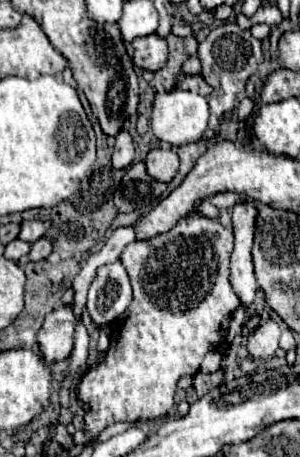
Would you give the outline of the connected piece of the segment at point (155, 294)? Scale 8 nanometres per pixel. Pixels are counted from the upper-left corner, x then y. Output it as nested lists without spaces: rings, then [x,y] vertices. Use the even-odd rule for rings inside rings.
[[[192,215],[180,219],[178,225],[162,235],[156,235],[148,241],[134,241],[122,251],[122,265],[130,277],[134,289],[134,301],[126,309],[126,321],[120,329],[120,339],[116,339],[106,359],[90,369],[80,385],[78,397],[90,405],[90,411],[84,415],[86,431],[84,439],[90,441],[102,433],[108,425],[120,421],[138,421],[138,419],[160,419],[174,405],[176,383],[182,375],[194,375],[204,359],[204,355],[224,341],[232,313],[238,309],[238,297],[230,287],[230,269],[228,259],[234,247],[232,229],[220,225],[220,221],[208,219],[204,215]]]

